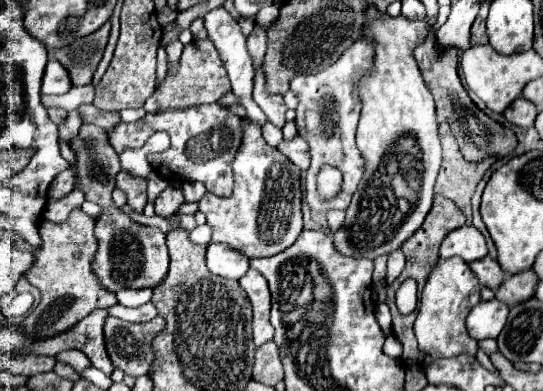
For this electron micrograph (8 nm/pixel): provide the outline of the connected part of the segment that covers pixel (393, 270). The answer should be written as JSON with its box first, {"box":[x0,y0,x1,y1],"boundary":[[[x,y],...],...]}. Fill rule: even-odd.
{"box":[386,250,404,286],"boundary":[[[396,250],[396,252],[392,252],[390,256],[388,256],[388,272],[386,272],[386,286],[390,286],[396,278],[398,278],[398,274],[402,272],[402,268],[404,268],[404,254],[402,254],[402,250]]]}

